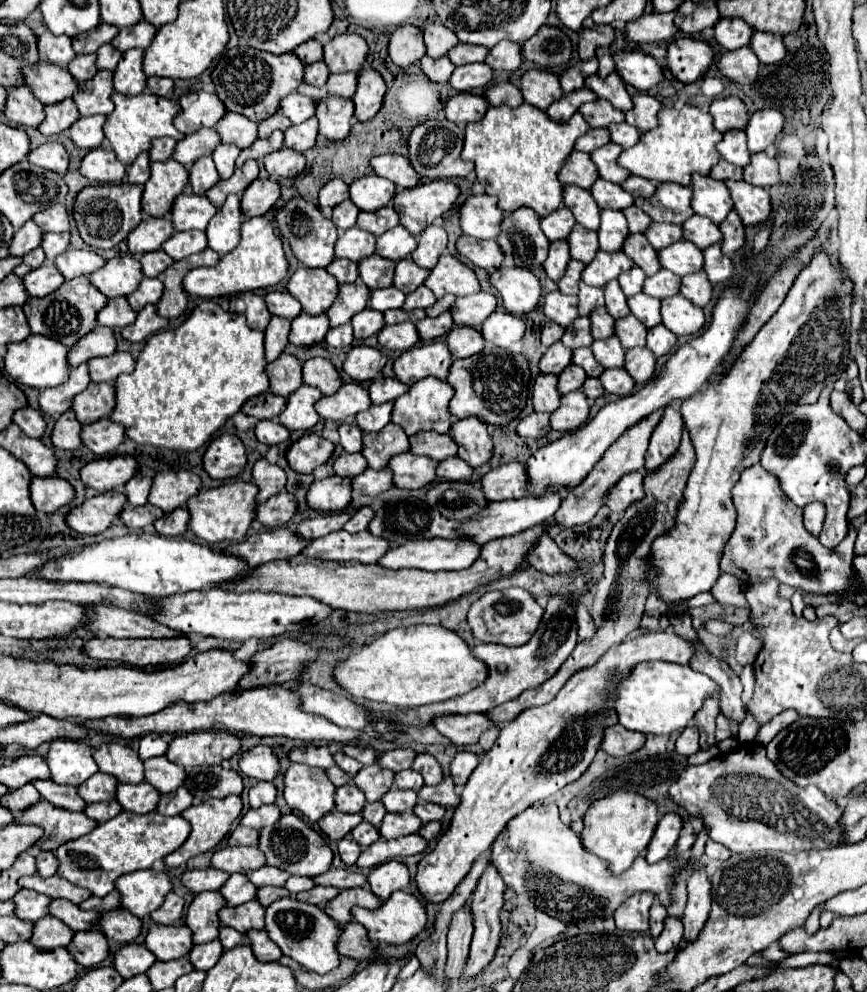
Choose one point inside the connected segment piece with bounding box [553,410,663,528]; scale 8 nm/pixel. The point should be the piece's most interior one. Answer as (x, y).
(627, 454)

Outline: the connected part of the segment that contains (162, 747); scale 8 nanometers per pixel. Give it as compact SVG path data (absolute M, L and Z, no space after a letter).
M151 732L139 740L139 756L143 760L155 758L155 756L165 756L167 748L169 748L169 738L165 738L163 734L157 734L157 732Z

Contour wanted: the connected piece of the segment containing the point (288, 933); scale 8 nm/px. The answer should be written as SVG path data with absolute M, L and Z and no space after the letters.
M283 898L281 902L273 902L265 914L269 938L281 948L281 952L311 972L327 974L341 964L341 954L337 952L337 942L341 938L341 924L335 922L321 906L301 902L295 898Z

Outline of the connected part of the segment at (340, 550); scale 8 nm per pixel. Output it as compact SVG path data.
M339 530L327 534L325 538L309 542L301 554L319 560L375 564L385 554L385 550L389 550L389 542L385 542L383 538L373 538L367 530L357 534Z

